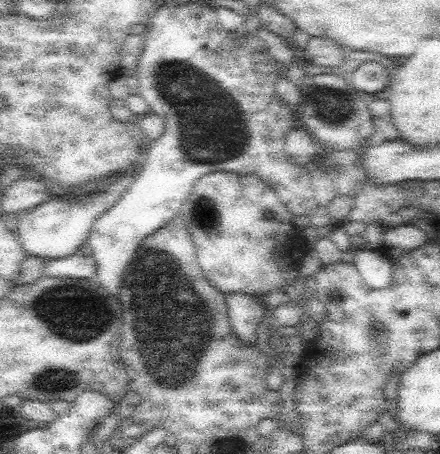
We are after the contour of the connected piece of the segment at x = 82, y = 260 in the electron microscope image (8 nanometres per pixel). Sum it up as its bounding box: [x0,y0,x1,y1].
[41,255,95,279]

